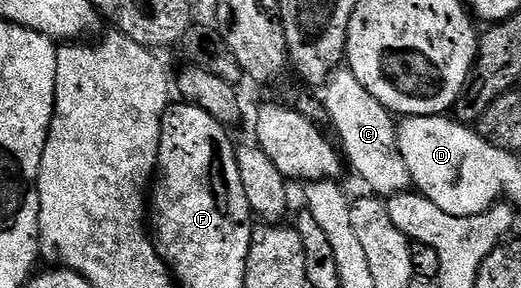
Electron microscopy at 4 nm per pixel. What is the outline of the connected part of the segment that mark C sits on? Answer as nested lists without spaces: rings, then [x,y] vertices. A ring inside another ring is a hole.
[[[337,70],[328,77],[328,83],[323,85],[322,103],[328,111],[330,124],[336,127],[340,135],[339,147],[343,159],[369,184],[371,191],[377,197],[396,196],[399,192],[409,191],[413,187],[410,170],[406,170],[406,162],[402,162],[402,154],[396,141],[397,121],[393,113],[383,108],[367,90],[347,70]]]

